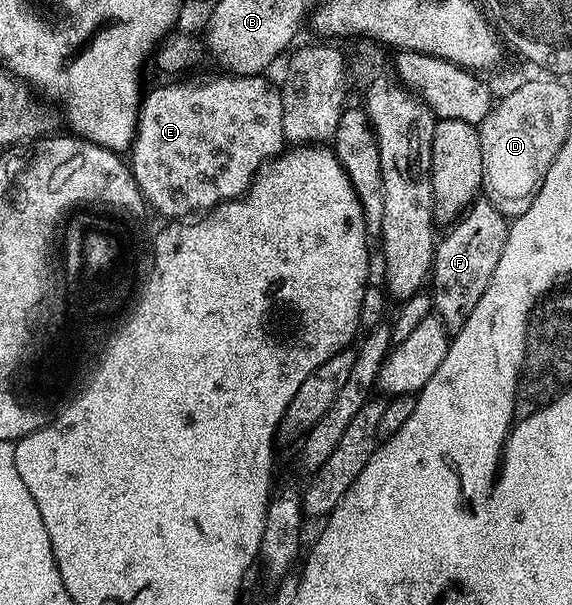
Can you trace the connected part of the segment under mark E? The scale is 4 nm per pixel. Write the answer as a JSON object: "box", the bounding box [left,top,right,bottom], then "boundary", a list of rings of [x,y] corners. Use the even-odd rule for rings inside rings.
{"box":[128,74,284,222],"boundary":[[[217,74],[211,80],[186,80],[183,84],[178,82],[166,82],[159,88],[154,88],[145,93],[142,99],[142,107],[138,110],[138,130],[134,134],[134,142],[128,149],[128,167],[134,173],[134,181],[142,192],[143,201],[150,204],[162,216],[170,216],[171,221],[178,222],[183,218],[193,217],[195,214],[205,214],[211,208],[217,208],[223,200],[236,200],[245,196],[250,189],[250,184],[255,176],[262,171],[264,165],[273,160],[275,156],[283,151],[284,141],[284,114],[282,113],[282,94],[277,83],[265,80],[265,75],[236,76],[233,74]]]}

